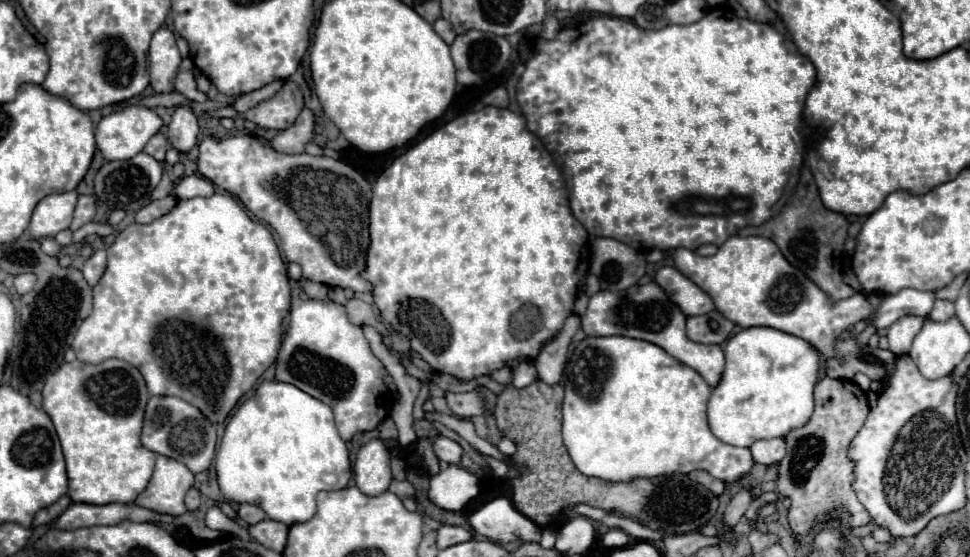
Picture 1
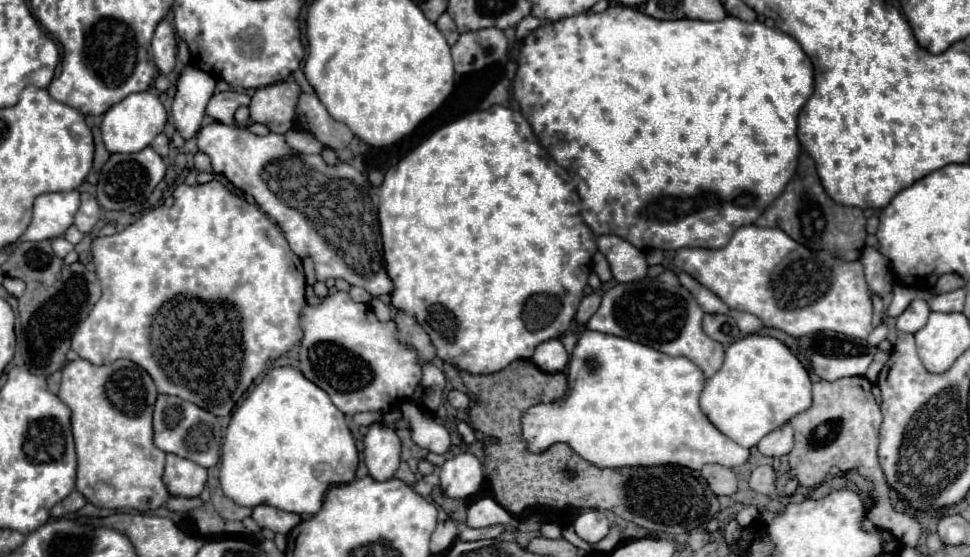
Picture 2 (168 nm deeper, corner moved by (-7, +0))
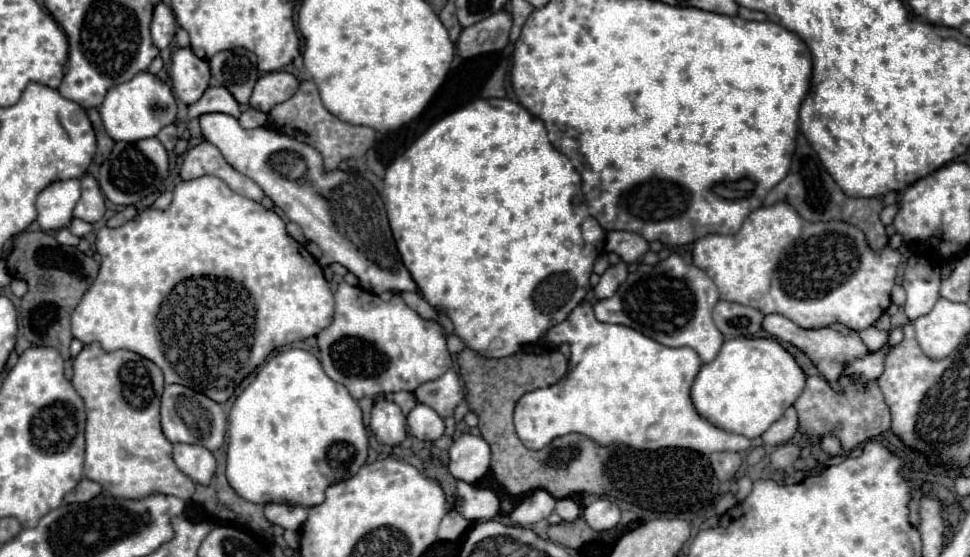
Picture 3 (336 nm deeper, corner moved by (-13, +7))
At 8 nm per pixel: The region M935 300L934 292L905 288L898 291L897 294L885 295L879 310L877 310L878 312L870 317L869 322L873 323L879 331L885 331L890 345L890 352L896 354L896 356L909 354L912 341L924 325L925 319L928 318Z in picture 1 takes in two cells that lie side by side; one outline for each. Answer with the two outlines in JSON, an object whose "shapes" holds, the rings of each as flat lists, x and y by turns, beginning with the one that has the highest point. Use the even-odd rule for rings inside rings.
{"shapes":[[[905,288,897,294,885,295,878,312,870,317,869,322,879,331,885,331,892,323,897,322,898,318,908,315,927,319,935,300,934,292]],[[908,315,898,318,897,322,892,323,891,326,885,330,888,344,890,345,890,352,896,354,896,356,909,354,912,341,921,330,924,321,925,318]]]}

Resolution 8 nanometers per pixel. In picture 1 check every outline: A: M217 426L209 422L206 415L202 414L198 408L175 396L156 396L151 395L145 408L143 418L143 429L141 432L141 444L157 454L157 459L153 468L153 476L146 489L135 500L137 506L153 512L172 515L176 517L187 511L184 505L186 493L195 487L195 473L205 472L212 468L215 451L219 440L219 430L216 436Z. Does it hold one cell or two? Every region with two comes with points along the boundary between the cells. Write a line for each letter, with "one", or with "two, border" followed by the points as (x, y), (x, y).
A: two, border (157, 455), (160, 454), (177, 459), (194, 473)

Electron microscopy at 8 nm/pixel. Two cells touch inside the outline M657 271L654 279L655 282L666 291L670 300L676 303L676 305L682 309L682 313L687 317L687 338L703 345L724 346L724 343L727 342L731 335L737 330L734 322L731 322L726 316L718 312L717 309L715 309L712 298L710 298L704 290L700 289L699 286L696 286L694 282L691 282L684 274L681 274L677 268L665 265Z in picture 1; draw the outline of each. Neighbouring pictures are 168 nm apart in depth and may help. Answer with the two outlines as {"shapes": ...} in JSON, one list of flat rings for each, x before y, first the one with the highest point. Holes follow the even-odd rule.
{"shapes":[[[665,265,657,271,655,282,666,291,670,300,682,309,686,317,701,316,714,311,712,298,677,268]],[[714,309,709,314,687,317,687,338,703,345,721,345,730,339,737,328,722,313]]]}

